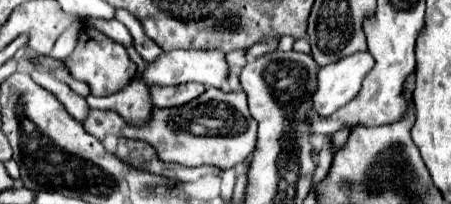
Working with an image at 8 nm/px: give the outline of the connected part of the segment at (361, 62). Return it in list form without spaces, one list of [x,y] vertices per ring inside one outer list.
[[[368,51],[352,53],[334,65],[322,67],[318,71],[318,89],[312,97],[314,111],[326,117],[346,105],[346,101],[354,99],[358,89],[362,89],[366,73],[370,73],[372,67],[374,57],[370,57]]]

